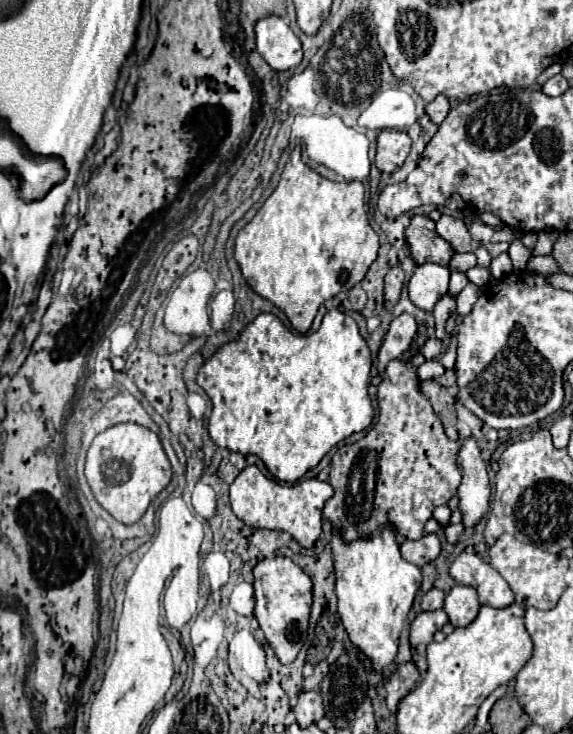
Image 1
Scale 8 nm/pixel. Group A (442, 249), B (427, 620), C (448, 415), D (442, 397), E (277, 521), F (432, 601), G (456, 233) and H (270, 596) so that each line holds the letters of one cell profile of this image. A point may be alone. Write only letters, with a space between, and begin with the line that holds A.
A
B
C D
E
F
G
H

